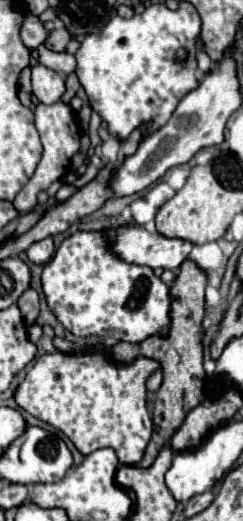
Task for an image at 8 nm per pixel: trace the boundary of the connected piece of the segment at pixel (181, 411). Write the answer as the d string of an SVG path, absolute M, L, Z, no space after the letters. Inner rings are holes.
M183 262L179 268L179 276L175 286L171 288L173 294L173 314L171 314L171 332L169 338L147 338L141 344L127 344L119 342L113 348L113 356L117 362L133 362L141 356L157 360L161 364L163 372L163 384L157 390L155 410L153 410L153 438L145 450L143 460L139 462L141 468L149 468L159 450L169 442L169 438L177 432L177 428L183 424L185 416L203 402L205 386L207 386L207 374L203 370L203 318L205 318L205 288L207 288L207 276L191 262Z

